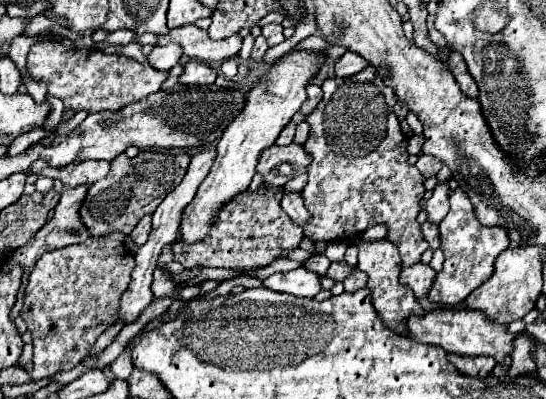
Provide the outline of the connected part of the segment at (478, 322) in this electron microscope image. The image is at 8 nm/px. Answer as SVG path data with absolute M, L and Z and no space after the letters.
M438 309L428 311L424 317L410 317L408 319L408 331L416 341L422 341L426 345L442 347L446 353L458 353L458 355L490 355L496 359L496 363L504 363L504 357L508 357L514 349L514 333L508 333L506 327L490 323L486 315L480 311L466 311L466 309Z

